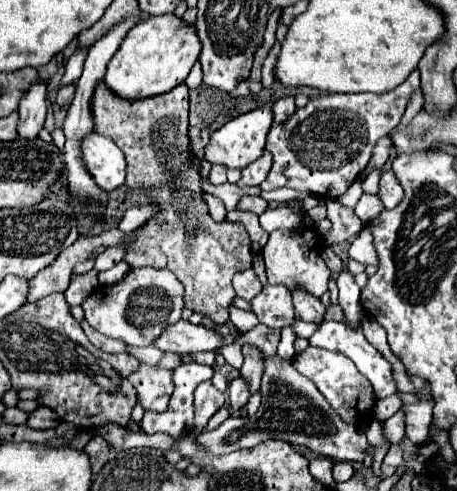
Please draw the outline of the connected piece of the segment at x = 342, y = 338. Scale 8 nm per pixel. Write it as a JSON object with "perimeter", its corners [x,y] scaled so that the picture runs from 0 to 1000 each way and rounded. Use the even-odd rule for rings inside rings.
{"perimeter":[[[709,654],[700,662],[700,678],[687,678],[678,686],[678,703],[761,723],[779,739],[783,756],[810,772],[810,780],[818,784],[823,809],[845,809],[845,804],[867,800],[858,743],[827,711],[818,711],[801,695],[792,674],[775,678],[757,670],[757,662],[748,658]]]}

